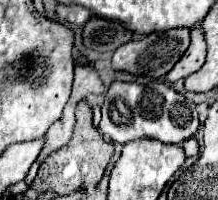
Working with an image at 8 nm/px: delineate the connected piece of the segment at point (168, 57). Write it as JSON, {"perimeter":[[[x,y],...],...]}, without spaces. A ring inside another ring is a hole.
{"perimeter":[[[177,28],[167,32],[153,32],[141,40],[131,40],[115,50],[111,58],[111,66],[117,72],[129,72],[133,76],[147,76],[147,78],[163,78],[183,56],[189,46],[189,28]]]}

